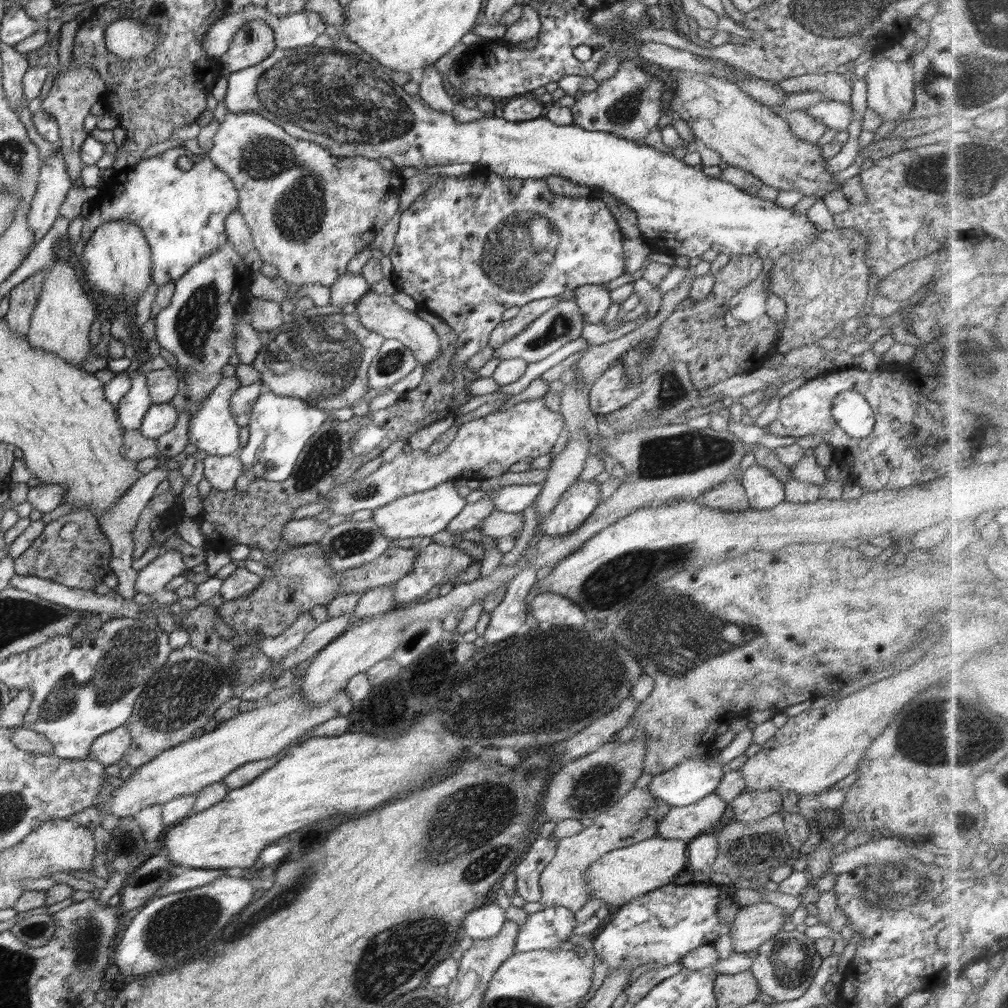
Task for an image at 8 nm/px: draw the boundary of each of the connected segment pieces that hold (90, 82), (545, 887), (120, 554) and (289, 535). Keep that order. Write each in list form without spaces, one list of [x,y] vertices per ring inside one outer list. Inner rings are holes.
[[[71,64],[66,73],[59,71],[59,75],[54,78],[50,93],[39,104],[43,110],[49,112],[56,119],[64,166],[73,186],[77,186],[76,182],[79,180],[80,171],[86,165],[82,159],[82,146],[89,134],[84,126],[84,121],[90,116],[92,105],[100,101],[106,91],[106,83],[100,79],[97,72],[94,72],[89,66]]]
[[[648,786],[634,787],[614,806],[597,814],[593,818],[593,823],[580,831],[580,834],[557,841],[555,857],[546,865],[539,878],[541,897],[538,903],[546,908],[566,907],[572,913],[577,913],[589,900],[592,900],[585,884],[587,868],[597,858],[611,850],[626,848],[654,837],[658,822],[665,814],[668,814],[670,807],[672,806],[665,804],[663,800],[654,798]]]
[[[172,458],[163,459],[162,463],[148,474],[144,474],[138,482],[135,482],[135,486],[132,489],[126,491],[103,516],[98,518],[99,525],[102,532],[109,540],[111,549],[110,569],[111,573],[118,577],[118,585],[115,587],[115,591],[122,598],[133,598],[137,593],[135,589],[136,577],[138,577],[138,571],[132,568],[134,558],[132,558],[132,552],[134,552],[134,542],[132,541],[132,530],[136,526],[138,516],[144,508],[148,505],[149,501],[154,498],[154,492],[158,488],[158,485],[168,477],[168,472],[172,469]]]
[[[314,517],[291,519],[282,532],[283,542],[287,545],[309,545],[318,543],[331,529],[327,520],[320,521]]]

